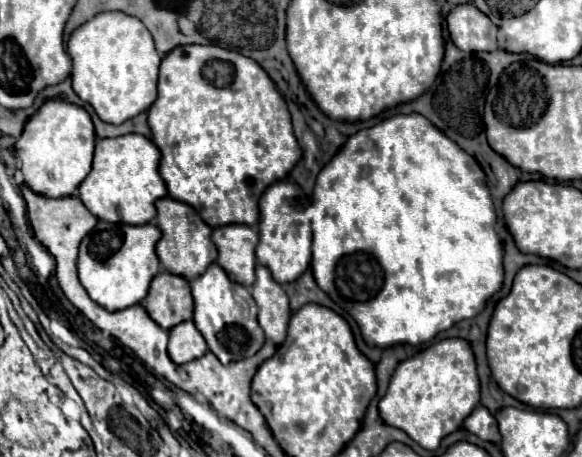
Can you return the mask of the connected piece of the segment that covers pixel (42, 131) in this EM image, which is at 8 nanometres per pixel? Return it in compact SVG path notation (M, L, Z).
M48 100L26 124L22 136L16 140L16 158L24 174L24 182L42 196L64 198L80 186L92 166L94 126L90 114L66 100Z

